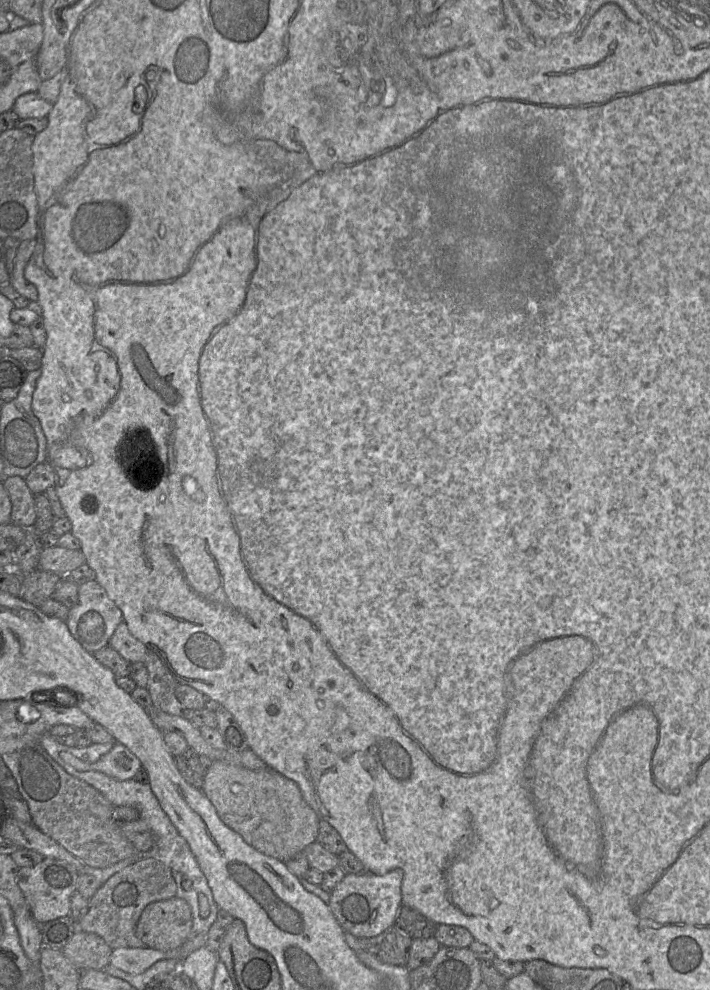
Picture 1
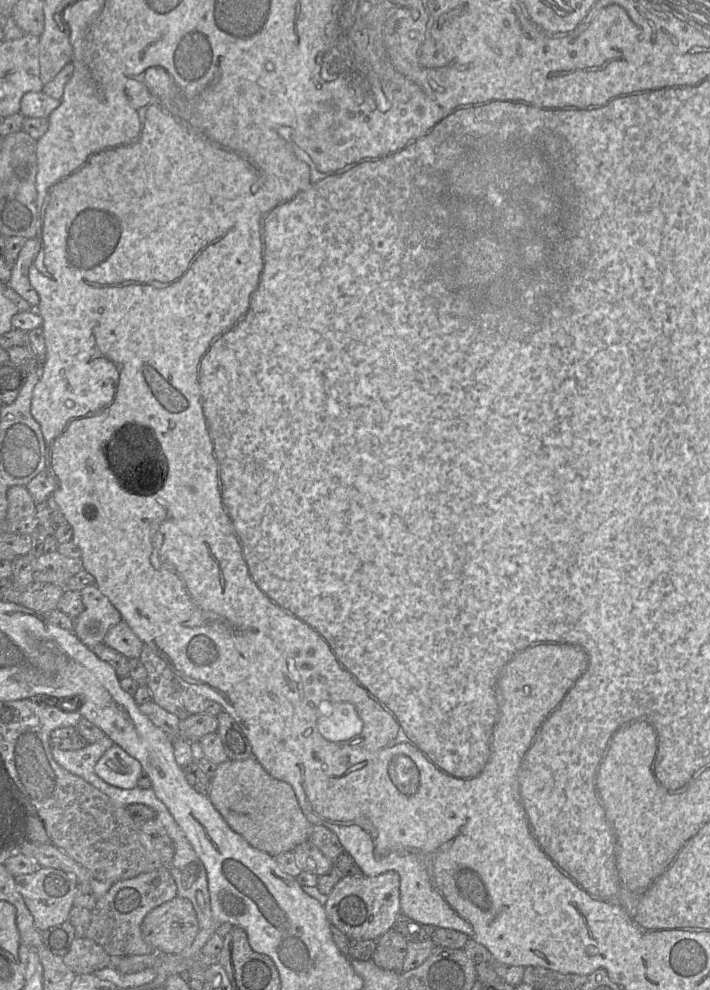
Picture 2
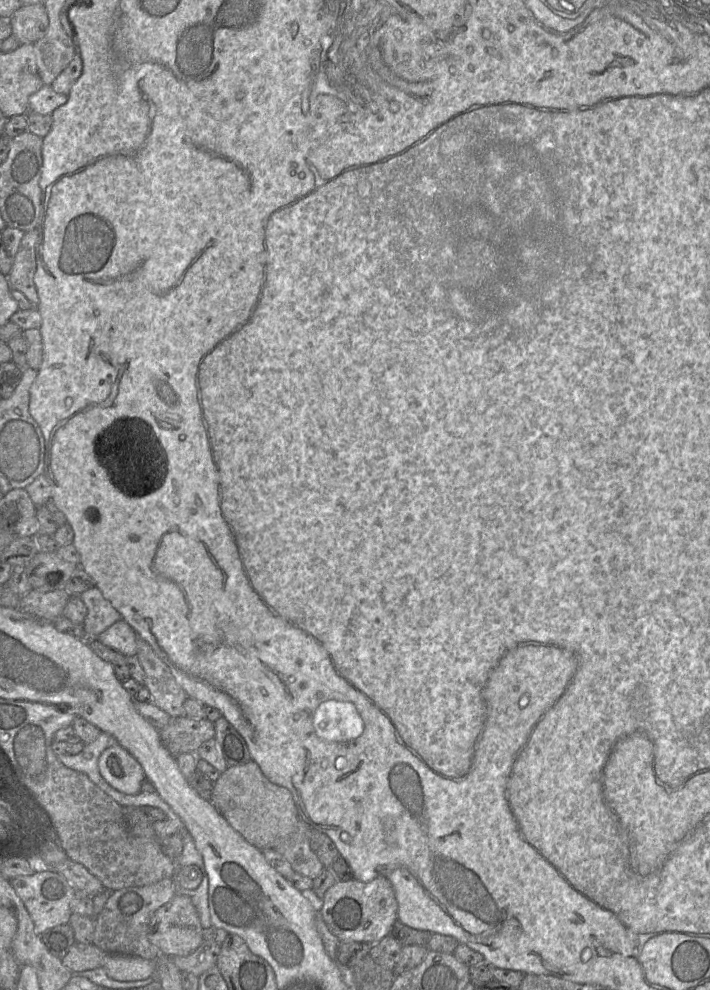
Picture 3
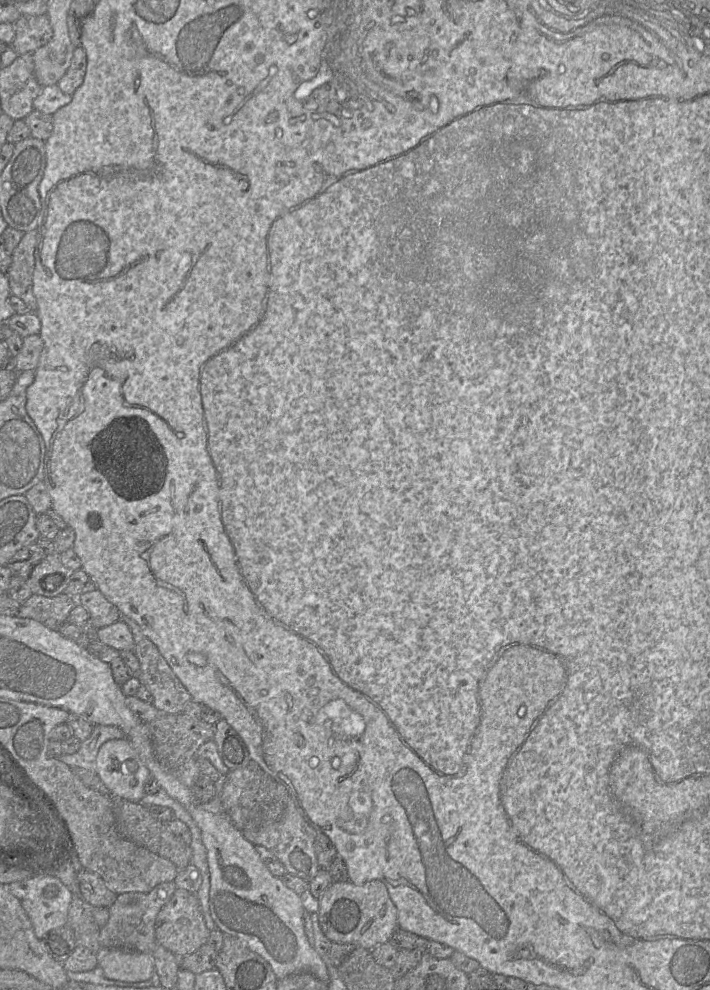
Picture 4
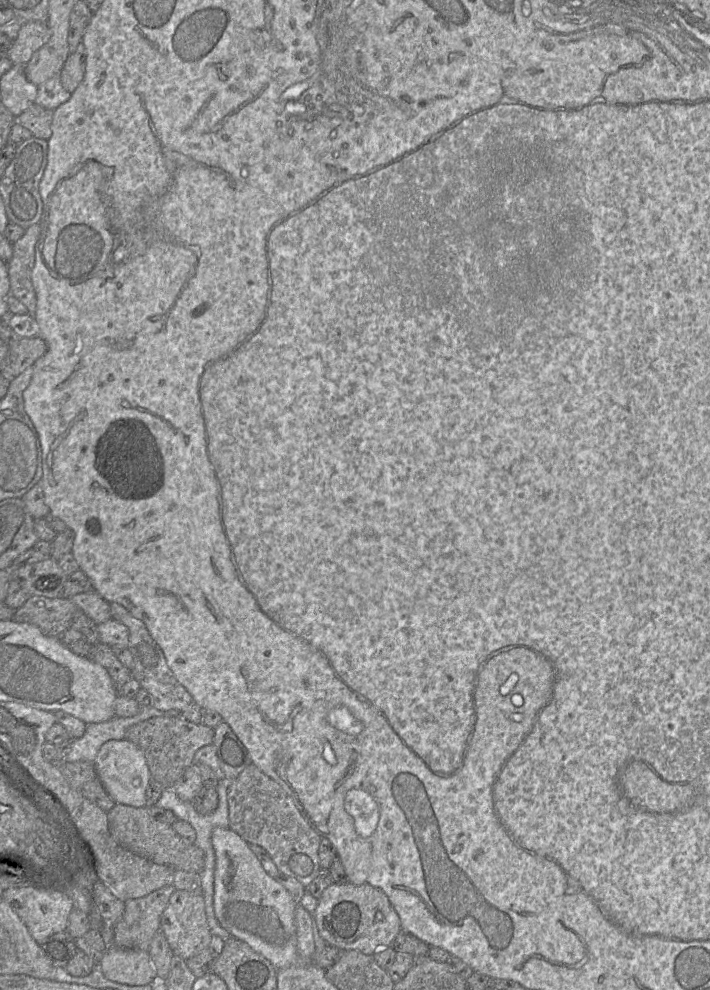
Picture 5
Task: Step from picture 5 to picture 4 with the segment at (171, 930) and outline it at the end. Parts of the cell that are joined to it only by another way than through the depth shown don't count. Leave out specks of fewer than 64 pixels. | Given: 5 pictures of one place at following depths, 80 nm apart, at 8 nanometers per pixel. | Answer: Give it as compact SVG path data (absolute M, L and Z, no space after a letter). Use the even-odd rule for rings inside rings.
M184 889L175 890L170 900L159 911L155 922L157 945L162 945L179 958L196 952L206 944L210 932L205 924L198 898L194 893Z

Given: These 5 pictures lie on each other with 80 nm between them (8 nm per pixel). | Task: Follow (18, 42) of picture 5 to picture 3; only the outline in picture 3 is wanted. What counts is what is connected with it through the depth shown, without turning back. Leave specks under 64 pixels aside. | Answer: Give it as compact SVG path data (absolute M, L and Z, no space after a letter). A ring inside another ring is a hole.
M44 4L22 5L8 21L20 44L34 44L44 37L49 25Z

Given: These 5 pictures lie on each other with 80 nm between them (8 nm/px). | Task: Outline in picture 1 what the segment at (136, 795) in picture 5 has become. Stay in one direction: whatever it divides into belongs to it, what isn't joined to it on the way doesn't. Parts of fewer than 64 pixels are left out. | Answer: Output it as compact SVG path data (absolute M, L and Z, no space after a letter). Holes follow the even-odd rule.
M114 743L107 754L91 764L91 770L120 781L133 779L141 767L140 760L121 743Z

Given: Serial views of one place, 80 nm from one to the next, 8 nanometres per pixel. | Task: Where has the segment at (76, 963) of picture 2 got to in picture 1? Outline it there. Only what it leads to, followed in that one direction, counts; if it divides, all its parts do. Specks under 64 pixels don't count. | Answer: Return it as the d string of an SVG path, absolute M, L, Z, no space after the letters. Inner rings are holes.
M78 930L63 948L65 957L80 971L104 970L110 963L112 949L98 935Z

